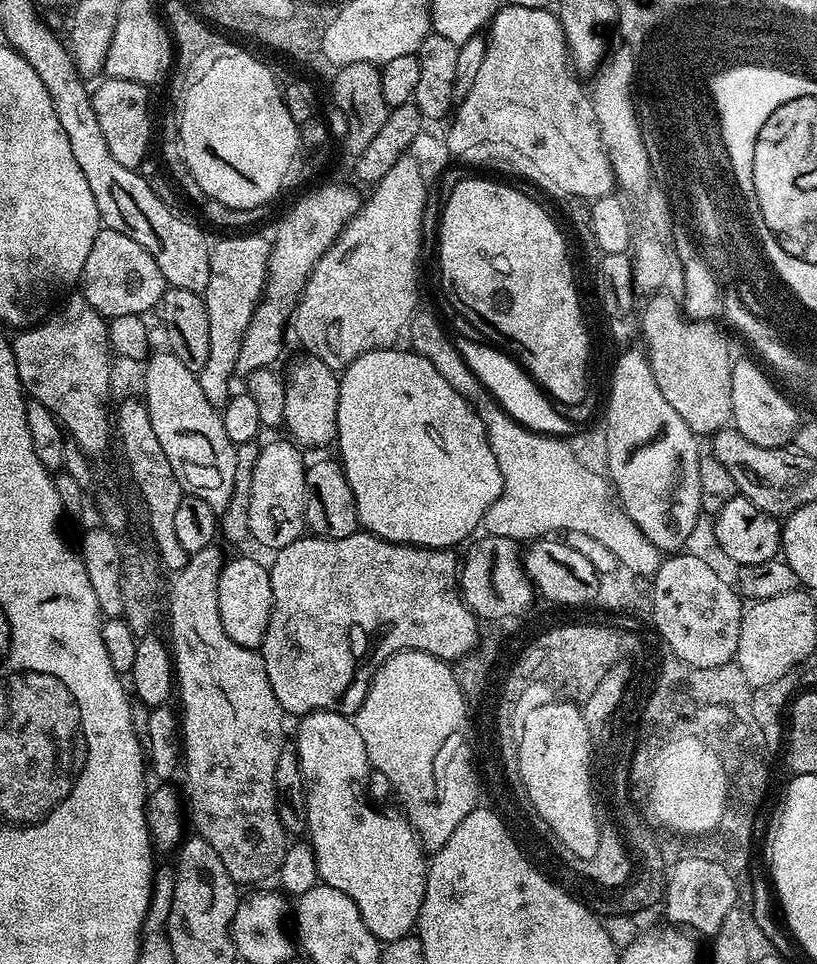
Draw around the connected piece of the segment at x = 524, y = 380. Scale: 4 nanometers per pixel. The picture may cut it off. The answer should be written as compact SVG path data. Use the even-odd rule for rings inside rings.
M457 339L456 349L462 354L466 366L474 370L474 374L480 379L482 386L486 386L486 390L493 396L496 403L523 428L545 436L571 437L574 432L573 421L560 413L559 407L549 399L540 385L520 367L519 363L503 351L492 352L488 342L476 340ZM479 342L484 344L479 344Z

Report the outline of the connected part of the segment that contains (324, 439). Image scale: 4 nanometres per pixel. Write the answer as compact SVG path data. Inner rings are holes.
M300 354L284 374L286 401L283 411L285 429L294 436L293 441L304 447L320 448L332 444L337 432L339 375L321 359Z

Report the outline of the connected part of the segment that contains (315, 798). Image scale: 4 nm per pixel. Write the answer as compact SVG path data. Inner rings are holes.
M307 712L299 717L297 724L300 725L296 728L294 747L308 787L306 836L318 862L319 883L334 886L334 890L342 890L342 894L346 894L346 898L358 906L362 922L366 922L370 934L374 934L377 940L387 942L409 935L416 928L416 919L420 916L429 865L426 853L416 838L416 831L407 816L379 812L368 801L370 765L355 719L342 712Z

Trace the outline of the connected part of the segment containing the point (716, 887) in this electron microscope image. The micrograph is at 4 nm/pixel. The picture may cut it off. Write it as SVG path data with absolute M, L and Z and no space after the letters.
M688 854L684 857L685 860L678 861L673 868L671 865L667 873L662 907L673 925L693 933L701 932L707 938L715 937L726 918L738 907L734 880L722 866L716 861L708 861L703 854Z

